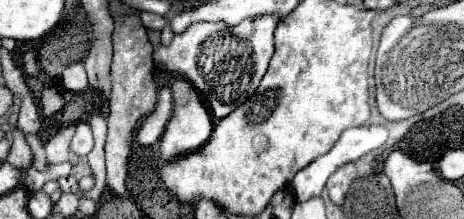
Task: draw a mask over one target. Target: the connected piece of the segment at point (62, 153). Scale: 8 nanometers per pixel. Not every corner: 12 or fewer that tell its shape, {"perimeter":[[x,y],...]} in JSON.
{"perimeter":[[74,125],[62,127],[48,143],[50,165],[64,161],[76,163],[70,155]]}

